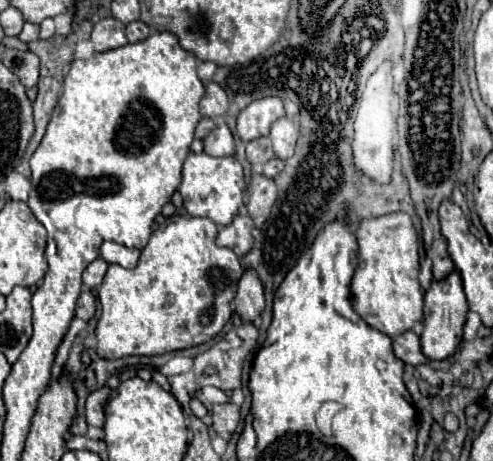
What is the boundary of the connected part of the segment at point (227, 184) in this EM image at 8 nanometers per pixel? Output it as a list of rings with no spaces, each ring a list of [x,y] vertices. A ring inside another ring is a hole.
[[[190,152],[182,168],[182,182],[178,190],[184,198],[184,208],[188,210],[190,216],[204,216],[216,222],[218,226],[228,226],[238,214],[240,206],[244,204],[244,190],[246,190],[244,170],[234,156],[214,158],[204,152],[202,154]]]

